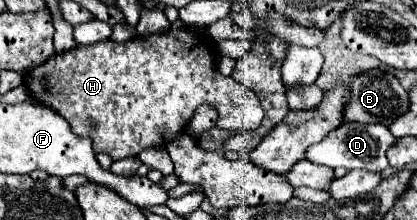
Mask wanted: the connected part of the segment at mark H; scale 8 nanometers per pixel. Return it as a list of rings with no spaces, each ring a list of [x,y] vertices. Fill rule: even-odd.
[[[184,26],[158,34],[138,36],[126,42],[104,40],[92,46],[76,46],[68,52],[54,54],[44,64],[24,74],[24,86],[30,98],[58,112],[68,120],[78,136],[90,136],[94,154],[108,154],[112,160],[138,156],[148,148],[164,148],[176,140],[194,118],[198,106],[208,104],[218,112],[218,128],[230,132],[250,132],[262,122],[262,106],[256,94],[232,76],[222,76],[216,70],[216,42],[200,28]]]

